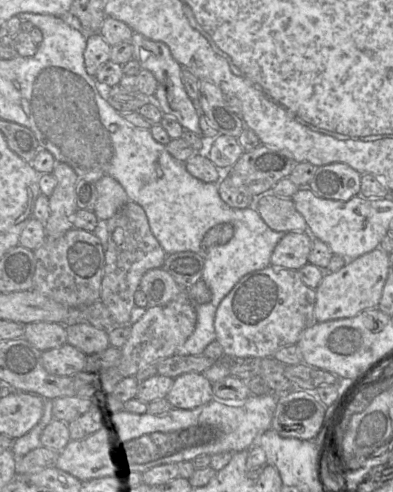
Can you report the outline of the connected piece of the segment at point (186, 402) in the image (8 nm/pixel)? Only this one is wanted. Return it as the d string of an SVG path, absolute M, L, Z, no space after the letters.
M185 373L174 379L165 397L177 409L194 409L214 398L212 383L202 373Z

